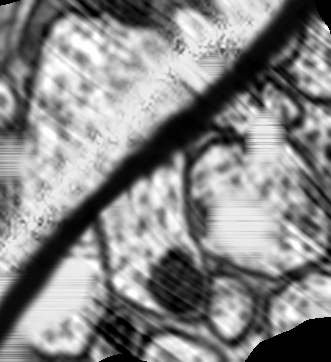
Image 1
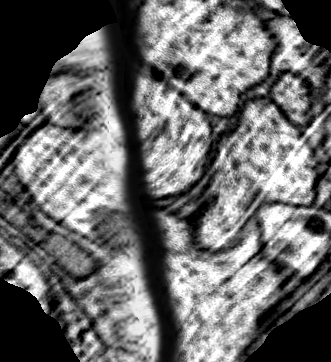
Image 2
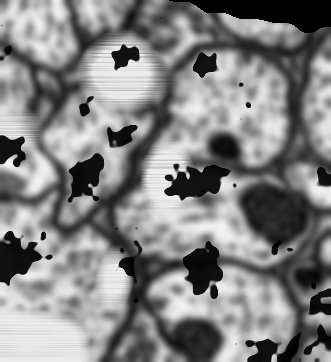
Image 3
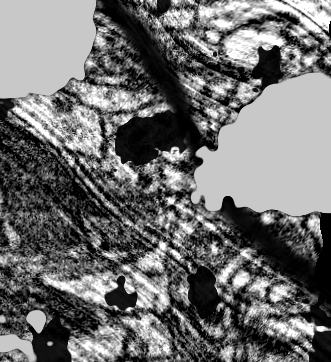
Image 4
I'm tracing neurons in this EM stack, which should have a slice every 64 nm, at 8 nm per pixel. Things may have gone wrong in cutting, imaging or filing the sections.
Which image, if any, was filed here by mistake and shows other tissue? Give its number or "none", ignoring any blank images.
4

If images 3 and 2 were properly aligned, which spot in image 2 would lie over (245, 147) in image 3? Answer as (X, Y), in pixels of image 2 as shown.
(167, 55)

